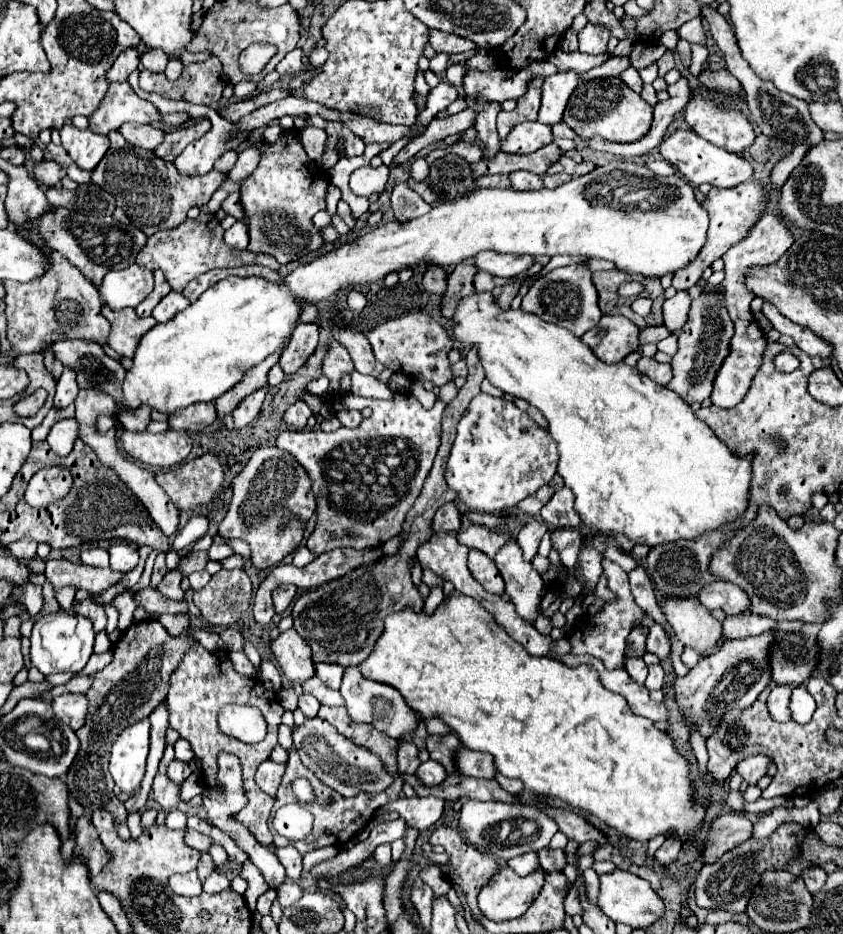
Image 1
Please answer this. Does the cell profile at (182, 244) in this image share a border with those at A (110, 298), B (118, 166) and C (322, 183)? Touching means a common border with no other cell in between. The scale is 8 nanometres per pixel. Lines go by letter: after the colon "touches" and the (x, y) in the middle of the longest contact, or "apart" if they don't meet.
A: touches (144, 267)
B: touches (168, 228)
C: touches (265, 254)

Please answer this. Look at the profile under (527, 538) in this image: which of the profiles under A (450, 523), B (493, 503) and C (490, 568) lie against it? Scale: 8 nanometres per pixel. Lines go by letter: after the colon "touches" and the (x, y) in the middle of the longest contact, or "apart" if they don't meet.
A: apart
B: apart
C: apart

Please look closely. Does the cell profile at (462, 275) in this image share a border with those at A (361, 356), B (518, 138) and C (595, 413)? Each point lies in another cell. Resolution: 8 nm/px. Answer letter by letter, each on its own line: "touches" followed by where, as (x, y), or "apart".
A: apart
B: apart
C: touches (459, 301)

